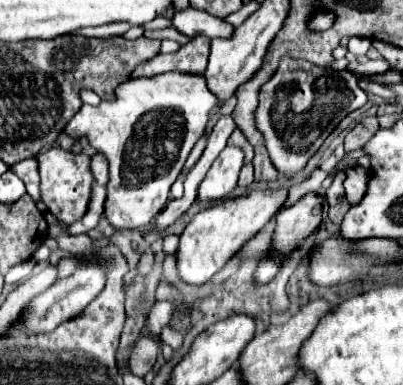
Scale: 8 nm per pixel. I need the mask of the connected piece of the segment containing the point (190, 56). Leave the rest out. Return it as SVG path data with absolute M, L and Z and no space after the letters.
M195 37L187 45L183 45L173 55L157 55L153 61L139 65L133 71L133 77L153 77L165 71L183 71L183 73L203 73L209 57L209 37Z

